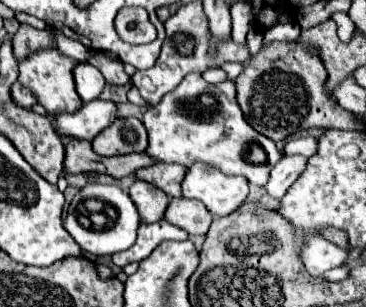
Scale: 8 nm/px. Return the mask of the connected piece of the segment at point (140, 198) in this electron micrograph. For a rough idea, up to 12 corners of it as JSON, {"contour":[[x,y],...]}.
{"contour":[[142,180],[130,186],[130,198],[142,222],[164,218],[168,196]]}

